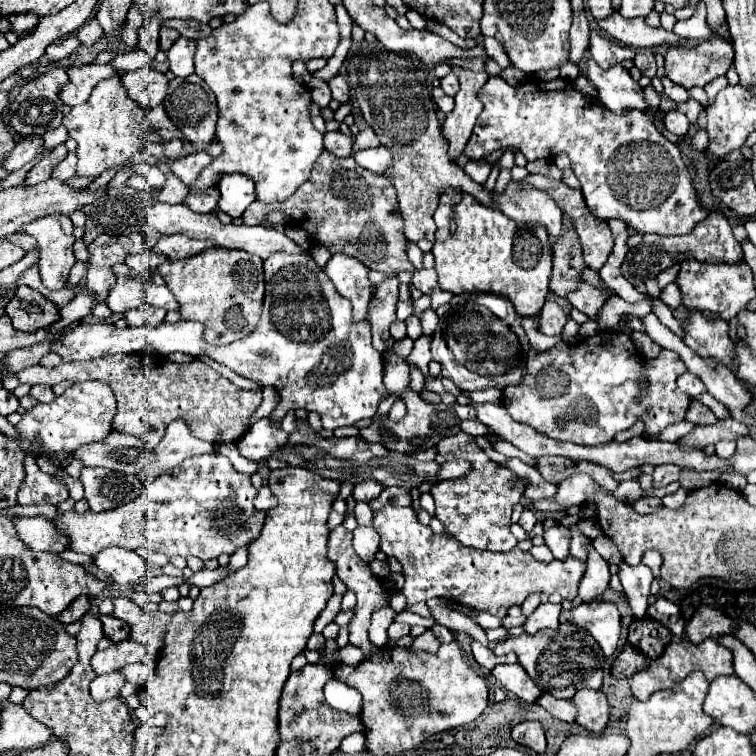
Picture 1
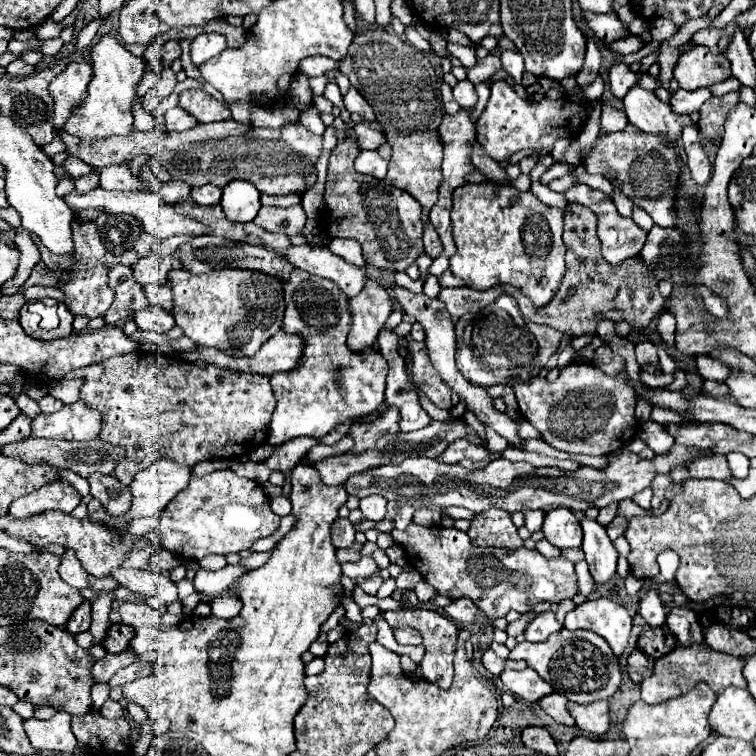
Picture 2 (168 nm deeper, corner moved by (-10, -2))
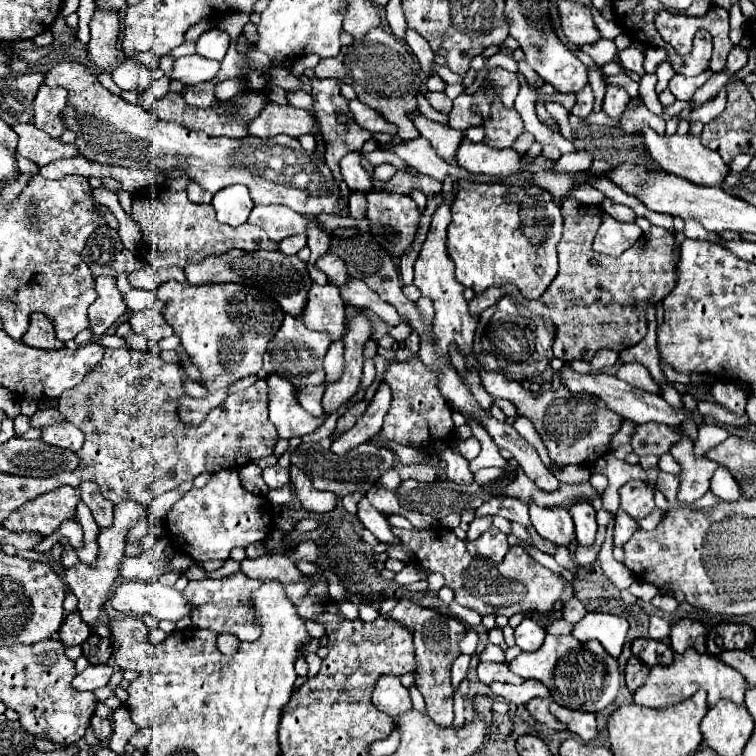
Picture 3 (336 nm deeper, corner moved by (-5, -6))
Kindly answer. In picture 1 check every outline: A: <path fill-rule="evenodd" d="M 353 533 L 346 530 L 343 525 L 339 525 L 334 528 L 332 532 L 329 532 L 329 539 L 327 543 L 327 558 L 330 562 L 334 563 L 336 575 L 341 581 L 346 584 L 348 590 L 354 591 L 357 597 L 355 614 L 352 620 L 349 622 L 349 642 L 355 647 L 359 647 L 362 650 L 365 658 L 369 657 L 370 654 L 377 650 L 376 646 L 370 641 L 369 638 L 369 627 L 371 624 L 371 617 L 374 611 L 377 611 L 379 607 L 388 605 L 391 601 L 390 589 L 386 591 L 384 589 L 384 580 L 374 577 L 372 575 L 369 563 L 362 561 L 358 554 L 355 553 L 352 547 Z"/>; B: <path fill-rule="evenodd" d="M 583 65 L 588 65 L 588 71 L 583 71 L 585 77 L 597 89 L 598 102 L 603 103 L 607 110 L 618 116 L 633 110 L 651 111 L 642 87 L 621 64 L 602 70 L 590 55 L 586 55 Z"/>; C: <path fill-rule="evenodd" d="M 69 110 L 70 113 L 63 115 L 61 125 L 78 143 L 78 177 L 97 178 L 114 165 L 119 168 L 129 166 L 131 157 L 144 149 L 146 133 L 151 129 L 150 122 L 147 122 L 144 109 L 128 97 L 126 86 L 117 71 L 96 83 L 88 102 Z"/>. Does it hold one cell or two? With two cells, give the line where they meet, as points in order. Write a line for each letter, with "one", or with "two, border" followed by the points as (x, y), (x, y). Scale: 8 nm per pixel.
A: one
B: one
C: one

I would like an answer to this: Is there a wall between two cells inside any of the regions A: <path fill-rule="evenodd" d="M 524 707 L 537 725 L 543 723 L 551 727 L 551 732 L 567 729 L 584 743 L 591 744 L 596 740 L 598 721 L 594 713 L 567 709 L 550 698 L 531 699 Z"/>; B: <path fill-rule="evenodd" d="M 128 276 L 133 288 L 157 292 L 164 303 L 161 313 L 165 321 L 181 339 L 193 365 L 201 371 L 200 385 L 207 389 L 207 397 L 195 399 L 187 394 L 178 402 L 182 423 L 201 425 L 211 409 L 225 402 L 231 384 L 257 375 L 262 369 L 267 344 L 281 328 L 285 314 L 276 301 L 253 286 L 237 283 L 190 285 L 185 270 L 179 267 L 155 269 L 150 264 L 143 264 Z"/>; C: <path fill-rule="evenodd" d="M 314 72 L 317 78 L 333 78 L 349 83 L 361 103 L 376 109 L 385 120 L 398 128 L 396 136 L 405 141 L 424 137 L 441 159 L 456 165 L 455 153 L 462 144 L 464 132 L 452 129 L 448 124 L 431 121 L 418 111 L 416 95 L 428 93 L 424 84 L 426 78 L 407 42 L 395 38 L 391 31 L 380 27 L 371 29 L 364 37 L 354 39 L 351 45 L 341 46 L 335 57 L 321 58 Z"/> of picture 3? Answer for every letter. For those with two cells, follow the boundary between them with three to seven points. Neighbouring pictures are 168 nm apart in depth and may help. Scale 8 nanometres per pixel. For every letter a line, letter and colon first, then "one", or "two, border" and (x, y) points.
A: two, border (552, 700), (549, 704), (549, 711), (566, 728)
B: two, border (187, 284), (170, 279), (163, 282), (156, 291)
C: two, border (418, 111), (412, 112), (408, 117), (420, 136)

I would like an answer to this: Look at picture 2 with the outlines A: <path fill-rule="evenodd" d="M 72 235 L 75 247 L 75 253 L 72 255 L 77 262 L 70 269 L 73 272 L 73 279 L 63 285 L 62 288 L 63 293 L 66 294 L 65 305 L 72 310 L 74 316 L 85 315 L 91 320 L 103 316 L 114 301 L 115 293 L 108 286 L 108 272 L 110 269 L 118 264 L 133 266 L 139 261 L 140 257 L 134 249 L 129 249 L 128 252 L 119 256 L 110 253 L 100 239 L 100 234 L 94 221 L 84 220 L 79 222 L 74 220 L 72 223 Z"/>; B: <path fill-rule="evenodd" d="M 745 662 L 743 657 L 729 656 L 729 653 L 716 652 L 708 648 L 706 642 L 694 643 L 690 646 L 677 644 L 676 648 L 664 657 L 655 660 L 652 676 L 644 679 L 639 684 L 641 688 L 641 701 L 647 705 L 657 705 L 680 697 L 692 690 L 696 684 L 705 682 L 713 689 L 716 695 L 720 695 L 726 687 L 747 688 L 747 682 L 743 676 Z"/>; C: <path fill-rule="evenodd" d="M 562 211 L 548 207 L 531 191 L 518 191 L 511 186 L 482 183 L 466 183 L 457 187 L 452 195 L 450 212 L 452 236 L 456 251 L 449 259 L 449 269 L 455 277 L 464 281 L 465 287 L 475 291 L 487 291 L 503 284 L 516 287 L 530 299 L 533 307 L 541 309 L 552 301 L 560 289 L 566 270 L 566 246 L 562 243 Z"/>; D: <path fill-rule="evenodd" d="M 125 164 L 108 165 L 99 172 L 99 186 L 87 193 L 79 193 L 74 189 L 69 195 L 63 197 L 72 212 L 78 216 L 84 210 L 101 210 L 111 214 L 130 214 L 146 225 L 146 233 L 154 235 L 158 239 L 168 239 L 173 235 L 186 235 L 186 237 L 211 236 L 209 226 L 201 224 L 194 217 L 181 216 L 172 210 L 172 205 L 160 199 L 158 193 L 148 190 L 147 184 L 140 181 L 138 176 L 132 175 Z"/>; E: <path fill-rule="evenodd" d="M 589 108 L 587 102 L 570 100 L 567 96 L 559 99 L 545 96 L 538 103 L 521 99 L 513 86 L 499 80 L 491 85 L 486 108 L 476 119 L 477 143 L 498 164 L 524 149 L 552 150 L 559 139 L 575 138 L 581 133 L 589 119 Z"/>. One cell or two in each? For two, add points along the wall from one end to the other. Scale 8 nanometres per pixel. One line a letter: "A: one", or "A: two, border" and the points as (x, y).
A: one
B: one
C: one
D: two, border (99, 186), (106, 189), (130, 188), (147, 190)
E: one

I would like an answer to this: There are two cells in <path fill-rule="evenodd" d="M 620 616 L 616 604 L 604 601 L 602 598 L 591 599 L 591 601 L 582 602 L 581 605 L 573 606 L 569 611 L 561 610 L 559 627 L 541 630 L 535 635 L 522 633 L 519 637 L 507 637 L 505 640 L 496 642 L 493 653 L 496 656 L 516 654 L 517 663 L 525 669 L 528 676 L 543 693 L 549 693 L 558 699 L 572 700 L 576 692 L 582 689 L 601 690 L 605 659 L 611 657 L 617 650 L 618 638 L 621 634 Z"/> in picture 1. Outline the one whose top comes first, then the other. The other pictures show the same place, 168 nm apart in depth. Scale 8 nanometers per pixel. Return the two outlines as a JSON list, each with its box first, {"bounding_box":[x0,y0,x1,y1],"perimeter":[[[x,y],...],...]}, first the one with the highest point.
[{"bounding_box":[559,598,621,658],"perimeter":[[[596,598],[573,606],[569,611],[561,610],[559,623],[571,623],[586,630],[598,642],[598,646],[607,658],[617,650],[621,634],[620,616],[616,604]]]},{"bounding_box":[493,623,606,700],"perimeter":[[[571,623],[559,625],[555,629],[538,631],[535,635],[522,633],[519,637],[507,637],[496,642],[493,653],[504,656],[514,653],[528,676],[540,687],[558,699],[572,700],[582,689],[601,690],[603,685],[603,666],[606,656],[593,637],[580,627]]]}]

